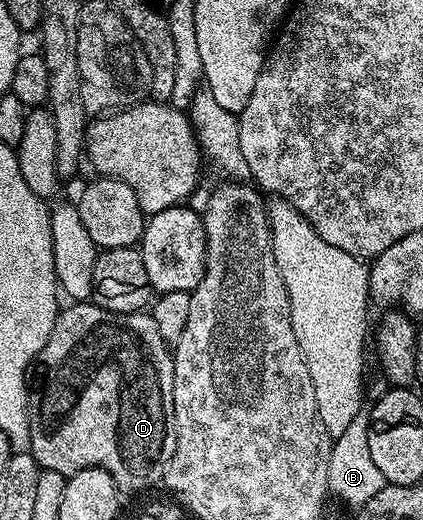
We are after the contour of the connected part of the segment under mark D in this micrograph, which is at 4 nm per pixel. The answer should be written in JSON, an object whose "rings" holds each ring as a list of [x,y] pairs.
{"rings":[[[75,301],[64,306],[53,325],[53,333],[49,333],[49,341],[41,349],[37,360],[39,372],[33,375],[33,390],[29,395],[29,414],[31,417],[31,449],[30,455],[36,459],[44,471],[56,471],[65,476],[76,475],[84,464],[99,463],[115,472],[115,485],[139,487],[155,479],[161,472],[163,460],[171,453],[172,444],[177,443],[175,436],[175,414],[173,413],[173,377],[175,376],[175,360],[172,348],[163,340],[163,331],[153,316],[143,311],[131,311],[122,315],[109,309],[101,309],[94,301]]]}

